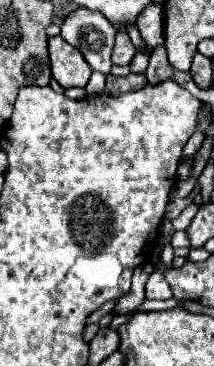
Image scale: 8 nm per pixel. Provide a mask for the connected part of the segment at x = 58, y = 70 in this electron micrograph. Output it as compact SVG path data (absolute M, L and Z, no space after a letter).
M61 35L49 37L49 57L51 57L51 73L53 79L63 87L85 87L91 77L91 67L75 49L69 45Z

